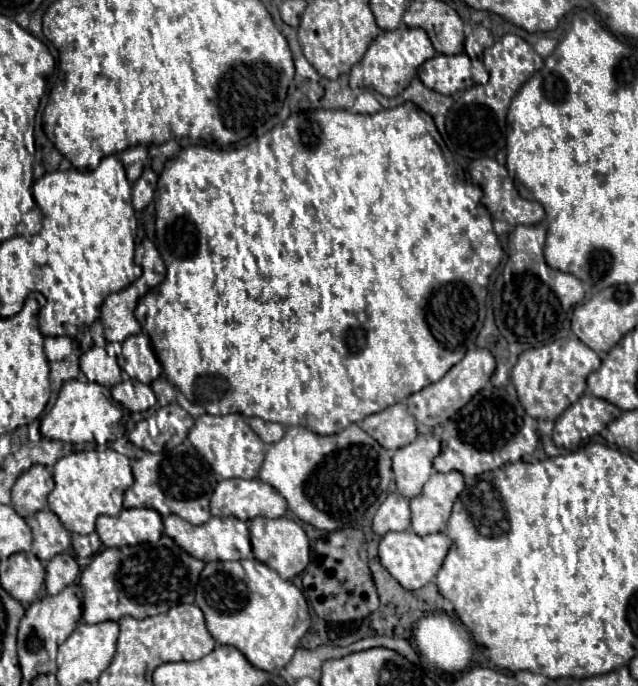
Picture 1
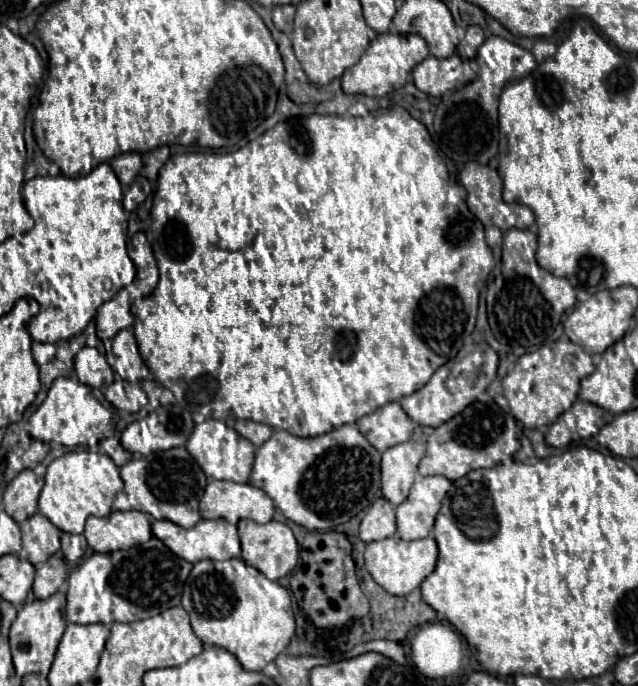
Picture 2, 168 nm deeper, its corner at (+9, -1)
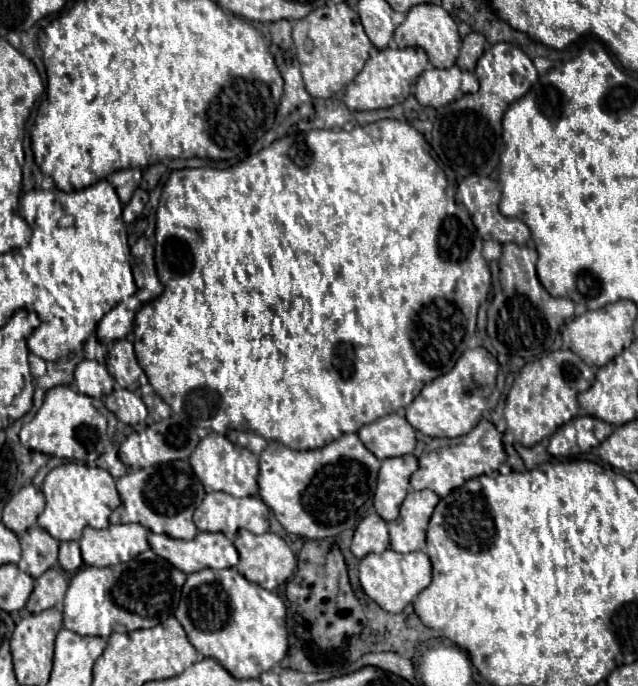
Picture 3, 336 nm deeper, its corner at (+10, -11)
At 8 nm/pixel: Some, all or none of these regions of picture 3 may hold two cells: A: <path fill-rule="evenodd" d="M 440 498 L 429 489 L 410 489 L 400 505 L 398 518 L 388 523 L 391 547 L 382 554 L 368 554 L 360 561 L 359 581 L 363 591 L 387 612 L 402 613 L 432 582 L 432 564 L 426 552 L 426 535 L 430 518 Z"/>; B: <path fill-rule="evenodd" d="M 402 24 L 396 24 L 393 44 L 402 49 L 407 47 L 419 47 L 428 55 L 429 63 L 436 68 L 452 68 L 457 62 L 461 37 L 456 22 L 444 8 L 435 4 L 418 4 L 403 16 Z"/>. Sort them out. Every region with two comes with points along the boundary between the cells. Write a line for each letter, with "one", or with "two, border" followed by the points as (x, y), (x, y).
A: two, border (391, 546), (396, 551), (404, 553), (416, 550), (423, 550), (425, 552)
B: one

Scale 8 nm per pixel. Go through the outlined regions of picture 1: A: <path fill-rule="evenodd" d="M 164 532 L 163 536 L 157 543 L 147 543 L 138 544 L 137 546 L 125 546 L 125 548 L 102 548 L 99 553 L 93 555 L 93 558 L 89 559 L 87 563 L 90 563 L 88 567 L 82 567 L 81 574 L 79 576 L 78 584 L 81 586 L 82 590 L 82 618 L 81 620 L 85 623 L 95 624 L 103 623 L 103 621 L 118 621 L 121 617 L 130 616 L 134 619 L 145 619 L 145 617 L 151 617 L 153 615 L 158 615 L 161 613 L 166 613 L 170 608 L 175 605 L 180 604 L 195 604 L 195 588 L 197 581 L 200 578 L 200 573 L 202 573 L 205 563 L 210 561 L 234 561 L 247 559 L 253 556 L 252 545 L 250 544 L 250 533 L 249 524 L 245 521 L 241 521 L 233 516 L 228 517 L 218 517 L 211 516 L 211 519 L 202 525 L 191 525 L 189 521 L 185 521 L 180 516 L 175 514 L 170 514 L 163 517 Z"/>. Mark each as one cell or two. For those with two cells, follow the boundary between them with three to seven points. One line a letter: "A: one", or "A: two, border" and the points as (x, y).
A: two, border (163, 534), (169, 536), (186, 552), (199, 558), (204, 563)

